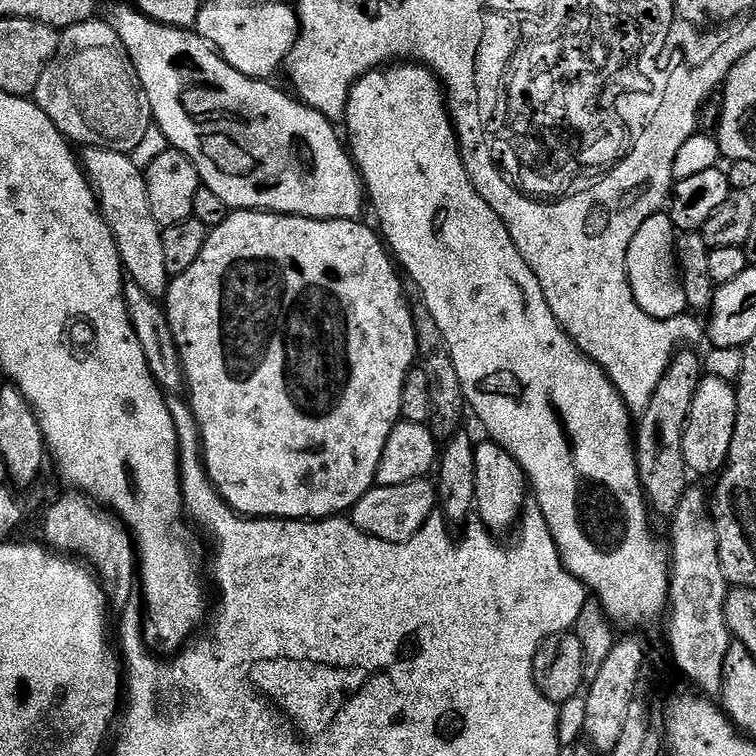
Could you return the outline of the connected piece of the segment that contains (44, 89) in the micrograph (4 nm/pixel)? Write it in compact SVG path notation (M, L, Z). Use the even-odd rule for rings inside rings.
M104 18L83 20L82 23L60 32L58 50L38 82L34 99L46 118L50 118L54 126L58 126L67 140L84 148L105 148L130 154L145 137L146 130L154 124L150 98L146 98L146 90L138 78L138 70L134 70L134 62L126 46L122 46L122 38L118 38L116 31Z

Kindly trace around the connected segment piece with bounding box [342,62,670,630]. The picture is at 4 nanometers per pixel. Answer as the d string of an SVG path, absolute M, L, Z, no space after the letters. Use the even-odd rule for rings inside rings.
M396 62L375 72L367 72L362 79L353 84L350 90L342 124L343 127L348 127L348 132L352 135L350 138L347 137L346 144L350 149L353 164L360 170L370 208L376 211L377 222L375 223L391 255L398 261L399 267L405 273L408 271L412 275L417 290L424 295L421 296L422 303L430 310L438 330L442 330L444 345L448 348L450 358L454 362L454 370L458 374L458 382L464 391L464 399L471 415L473 412L480 419L481 426L492 435L489 436L491 443L503 446L518 462L518 466L522 466L531 491L534 493L534 503L538 505L546 518L546 526L558 546L566 570L584 583L585 588L603 606L613 622L624 620L625 626L628 627L625 629L640 630L636 628L650 623L655 616L663 617L668 607L670 552L665 541L663 544L652 533L652 524L648 521L650 505L644 494L644 485L640 483L633 413L628 411L626 402L618 394L618 390L612 385L608 375L564 333L564 329L560 327L546 302L546 294L534 270L530 270L522 254L518 254L514 246L514 238L510 238L510 230L506 230L502 218L498 218L498 214L490 210L490 206L478 194L478 190L474 190L470 182L470 174L462 162L460 142L456 138L452 116L448 113L444 85L423 64Z

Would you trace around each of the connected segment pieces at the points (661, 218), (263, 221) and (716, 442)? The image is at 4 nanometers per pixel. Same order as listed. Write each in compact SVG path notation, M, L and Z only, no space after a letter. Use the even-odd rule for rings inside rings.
M667 211L659 212L642 222L642 227L638 229L638 234L634 234L630 250L626 254L626 270L634 298L638 306L642 306L642 310L655 320L675 321L689 311L684 281L676 262L677 235L674 222L668 217Z
M232 210L229 211L226 222L222 222L222 226L209 231L206 246L202 246L202 254L198 254L198 262L194 262L194 266L190 266L190 270L186 270L186 274L175 277L168 285L166 297L168 321L178 348L180 361L184 367L186 402L192 408L192 414L198 422L200 450L204 453L204 465L208 471L208 480L216 487L217 494L236 511L237 516L253 520L326 520L336 518L341 514L351 513L357 502L375 485L378 462L382 462L382 450L386 450L386 438L390 438L390 430L394 430L394 426L401 423L402 420L400 415L402 386L406 382L408 373L417 363L418 353L416 351L416 323L412 317L412 304L404 297L404 284L400 281L401 273L398 271L385 241L378 235L377 229L375 227L372 227L373 229L367 228L366 225L360 223L359 219L311 220L301 216L279 216L277 212Z
M705 375L700 381L698 386L698 394L694 394L694 406L690 406L690 414L688 415L688 425L684 431L684 460L688 464L689 473L696 474L696 472L701 472L702 475L708 476L713 472L713 474L719 473L723 469L724 465L728 462L728 451L730 450L730 442L734 438L734 426L736 425L736 389L730 383L727 384L720 376L708 376Z

